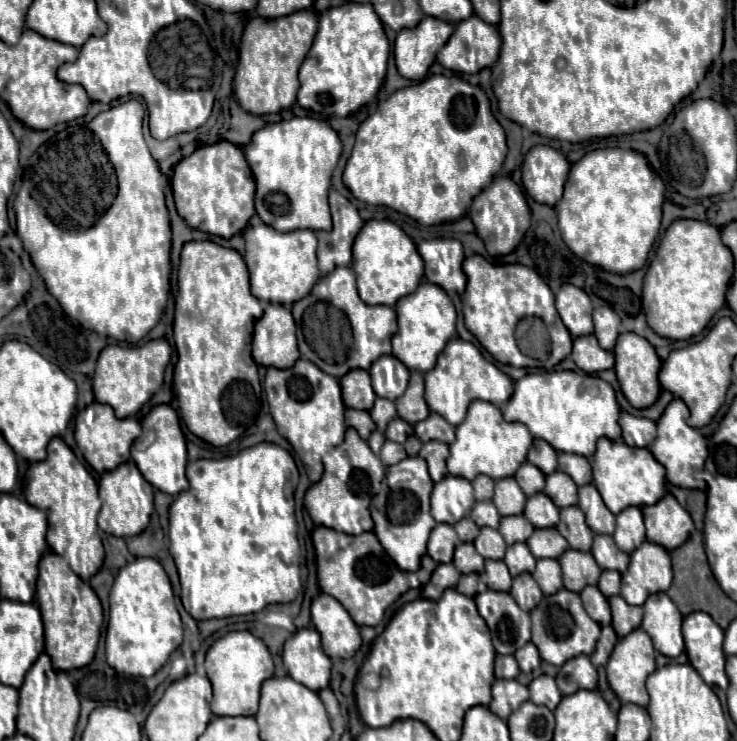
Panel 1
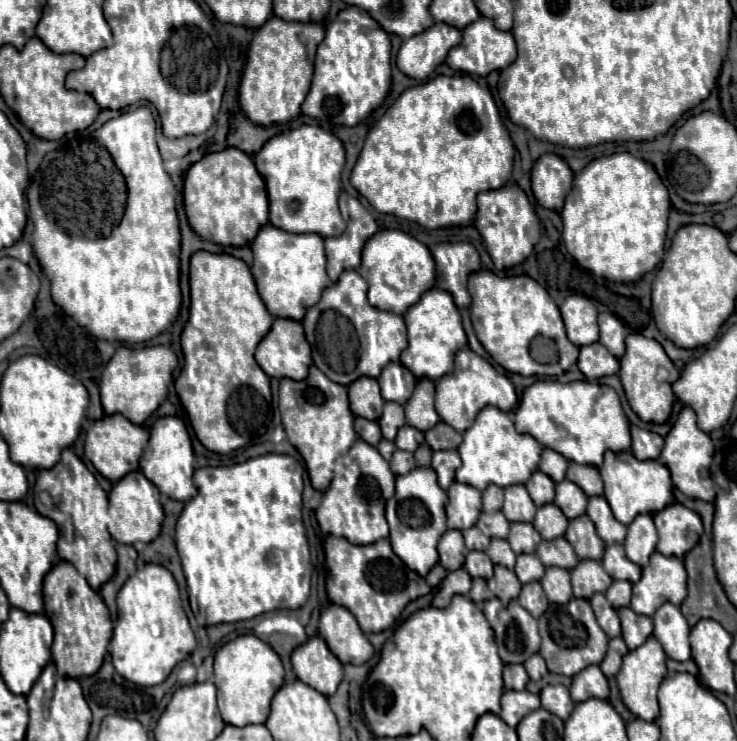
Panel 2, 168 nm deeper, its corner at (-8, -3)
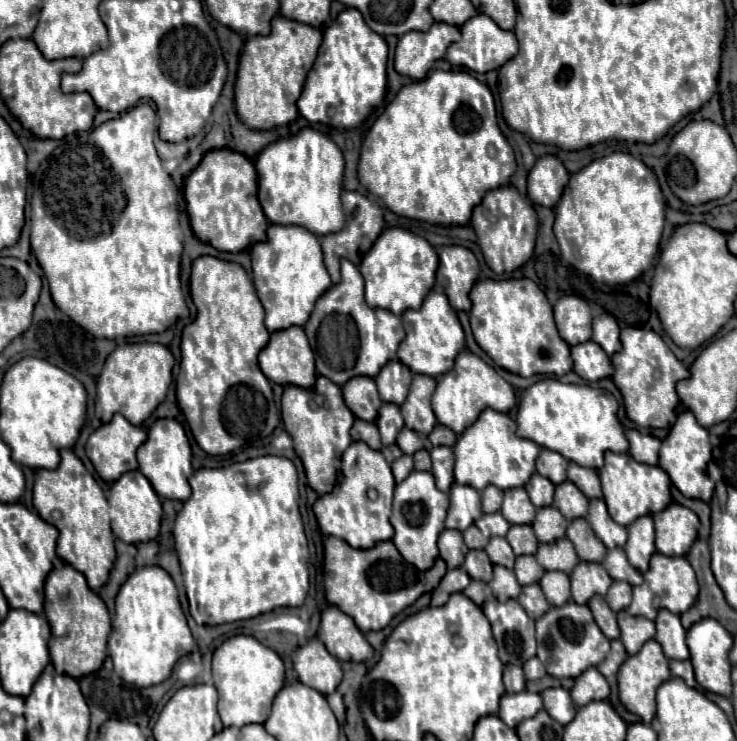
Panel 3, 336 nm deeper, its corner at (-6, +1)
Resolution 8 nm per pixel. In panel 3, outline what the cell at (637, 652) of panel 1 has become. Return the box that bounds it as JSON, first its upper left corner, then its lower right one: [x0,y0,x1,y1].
[618,641,670,723]

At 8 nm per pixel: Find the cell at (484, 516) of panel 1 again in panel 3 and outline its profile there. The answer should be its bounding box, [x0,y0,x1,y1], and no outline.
[476,513,510,537]

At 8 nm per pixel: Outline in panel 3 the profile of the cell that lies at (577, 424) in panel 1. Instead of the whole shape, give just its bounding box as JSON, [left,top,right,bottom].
[516,379,628,469]

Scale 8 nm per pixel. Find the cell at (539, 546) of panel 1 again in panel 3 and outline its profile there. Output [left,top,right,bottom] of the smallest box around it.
[534,537,578,573]

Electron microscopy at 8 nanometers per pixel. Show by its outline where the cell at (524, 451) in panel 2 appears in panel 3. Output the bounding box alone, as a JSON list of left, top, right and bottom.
[454,409,540,491]

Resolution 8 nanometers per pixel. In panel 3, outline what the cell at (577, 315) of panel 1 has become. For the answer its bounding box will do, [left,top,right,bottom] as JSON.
[554,295,592,347]

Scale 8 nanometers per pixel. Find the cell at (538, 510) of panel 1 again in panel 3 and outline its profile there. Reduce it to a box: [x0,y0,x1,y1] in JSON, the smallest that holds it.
[532,507,568,543]

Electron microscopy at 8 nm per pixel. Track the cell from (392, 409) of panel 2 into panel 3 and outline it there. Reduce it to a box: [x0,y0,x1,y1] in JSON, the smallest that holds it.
[376,403,404,445]

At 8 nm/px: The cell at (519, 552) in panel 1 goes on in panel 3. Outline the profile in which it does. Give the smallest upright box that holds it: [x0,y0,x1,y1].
[514,555,544,585]

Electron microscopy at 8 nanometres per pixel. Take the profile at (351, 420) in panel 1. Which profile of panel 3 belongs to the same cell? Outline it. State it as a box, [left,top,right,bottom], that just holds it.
[350,419,382,451]

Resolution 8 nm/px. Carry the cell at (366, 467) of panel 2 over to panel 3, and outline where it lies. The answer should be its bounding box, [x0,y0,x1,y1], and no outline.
[314,441,396,549]

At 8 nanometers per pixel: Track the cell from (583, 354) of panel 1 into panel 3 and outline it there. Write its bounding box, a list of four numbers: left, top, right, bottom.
[570,341,614,381]

